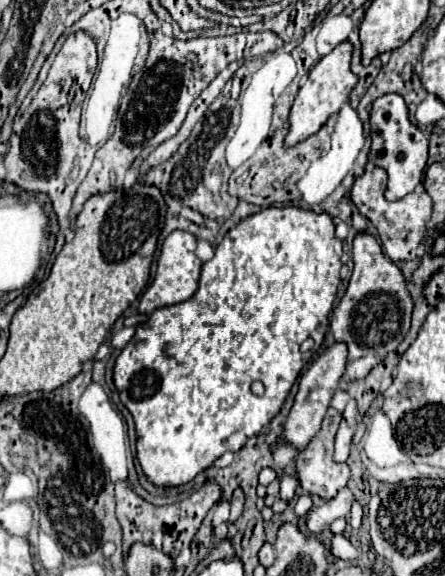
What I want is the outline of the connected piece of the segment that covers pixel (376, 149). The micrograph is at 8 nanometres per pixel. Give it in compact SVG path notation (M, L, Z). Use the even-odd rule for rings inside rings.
M385 94L377 98L369 114L369 136L371 150L369 160L383 168L389 176L385 196L387 200L399 200L413 192L423 180L423 170L427 164L427 136L409 120L409 108L399 94Z

